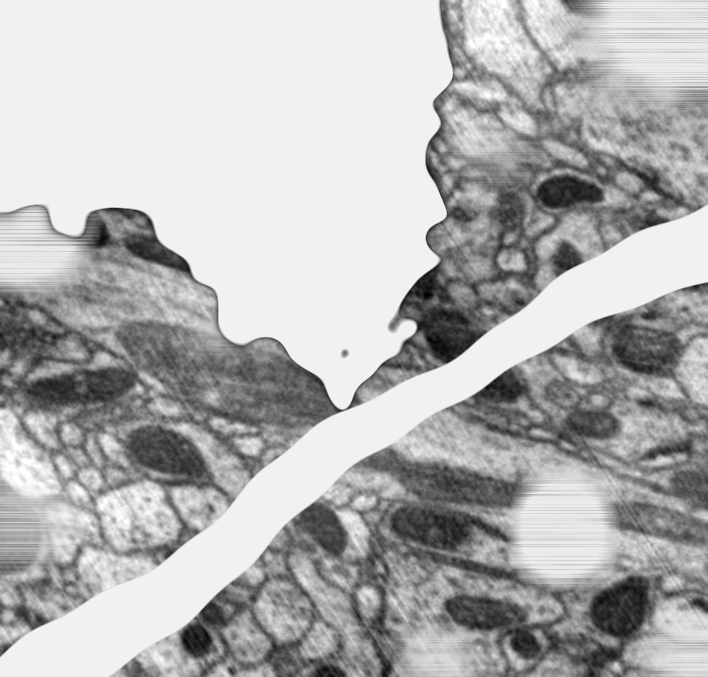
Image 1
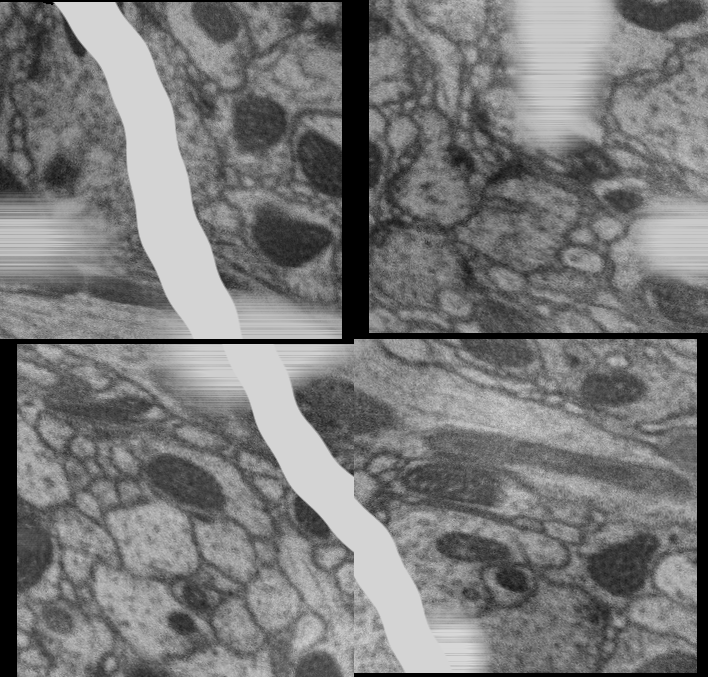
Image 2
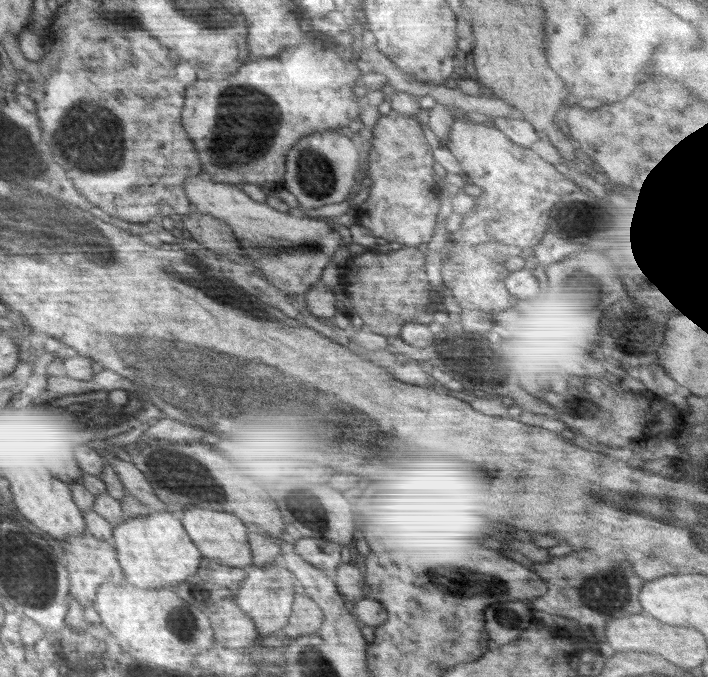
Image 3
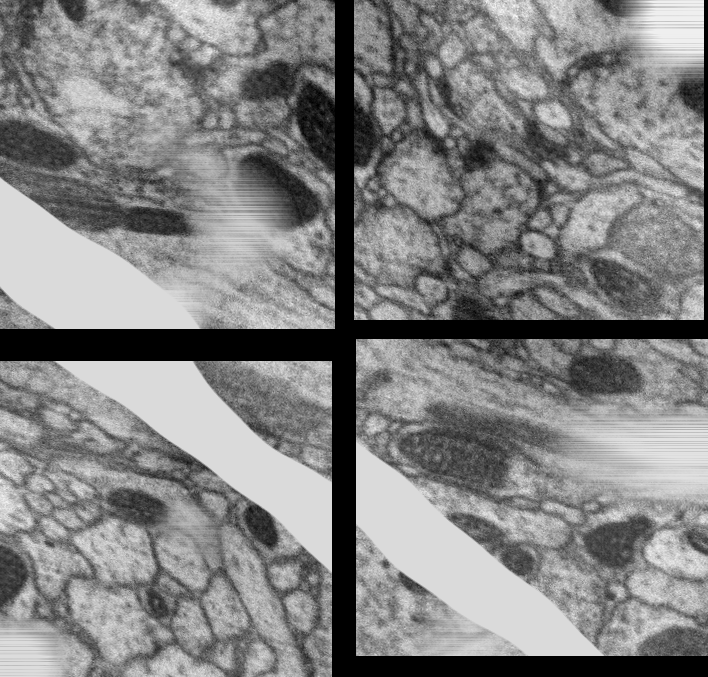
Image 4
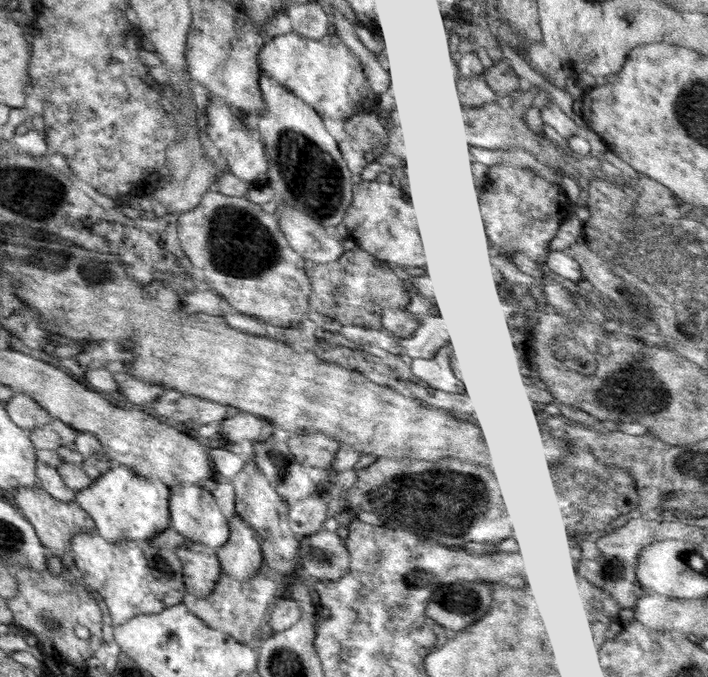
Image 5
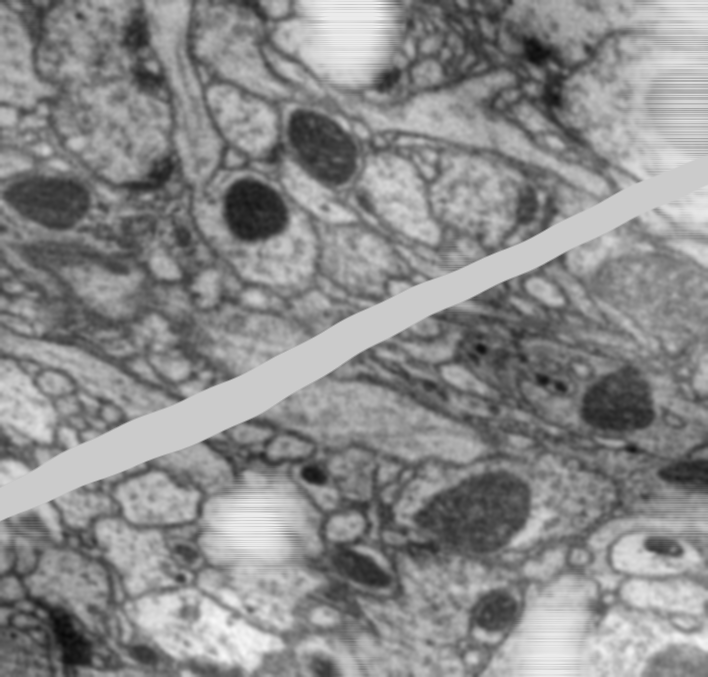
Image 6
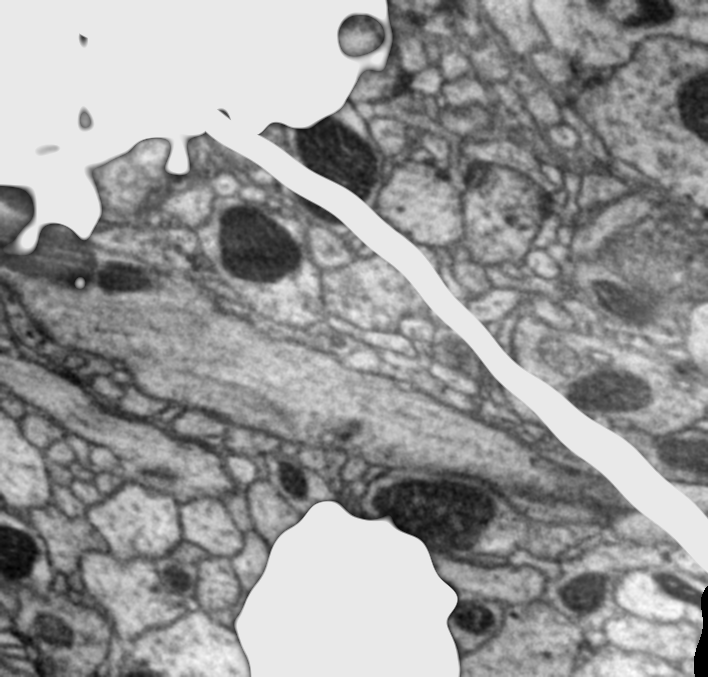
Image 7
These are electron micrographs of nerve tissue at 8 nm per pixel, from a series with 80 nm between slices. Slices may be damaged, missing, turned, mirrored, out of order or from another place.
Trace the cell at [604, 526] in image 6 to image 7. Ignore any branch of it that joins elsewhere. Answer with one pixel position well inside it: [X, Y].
[585, 591]

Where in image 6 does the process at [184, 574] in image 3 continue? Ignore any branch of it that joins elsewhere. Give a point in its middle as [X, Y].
[154, 499]

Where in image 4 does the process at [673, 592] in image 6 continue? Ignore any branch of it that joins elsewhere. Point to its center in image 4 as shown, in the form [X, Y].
[697, 598]

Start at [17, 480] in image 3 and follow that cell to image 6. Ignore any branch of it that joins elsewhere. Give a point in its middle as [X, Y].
[26, 415]

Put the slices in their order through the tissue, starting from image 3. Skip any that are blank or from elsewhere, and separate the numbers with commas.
3, 1, 2, 4, 7, 5, 6

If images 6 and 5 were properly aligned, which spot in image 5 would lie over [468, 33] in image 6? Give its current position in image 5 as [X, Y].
[507, 44]

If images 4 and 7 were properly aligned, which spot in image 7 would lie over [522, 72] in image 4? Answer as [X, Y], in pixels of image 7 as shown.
[525, 92]

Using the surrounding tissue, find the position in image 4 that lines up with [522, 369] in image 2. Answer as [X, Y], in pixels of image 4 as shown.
[508, 349]

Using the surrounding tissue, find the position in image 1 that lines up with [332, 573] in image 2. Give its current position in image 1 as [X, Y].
[346, 584]

